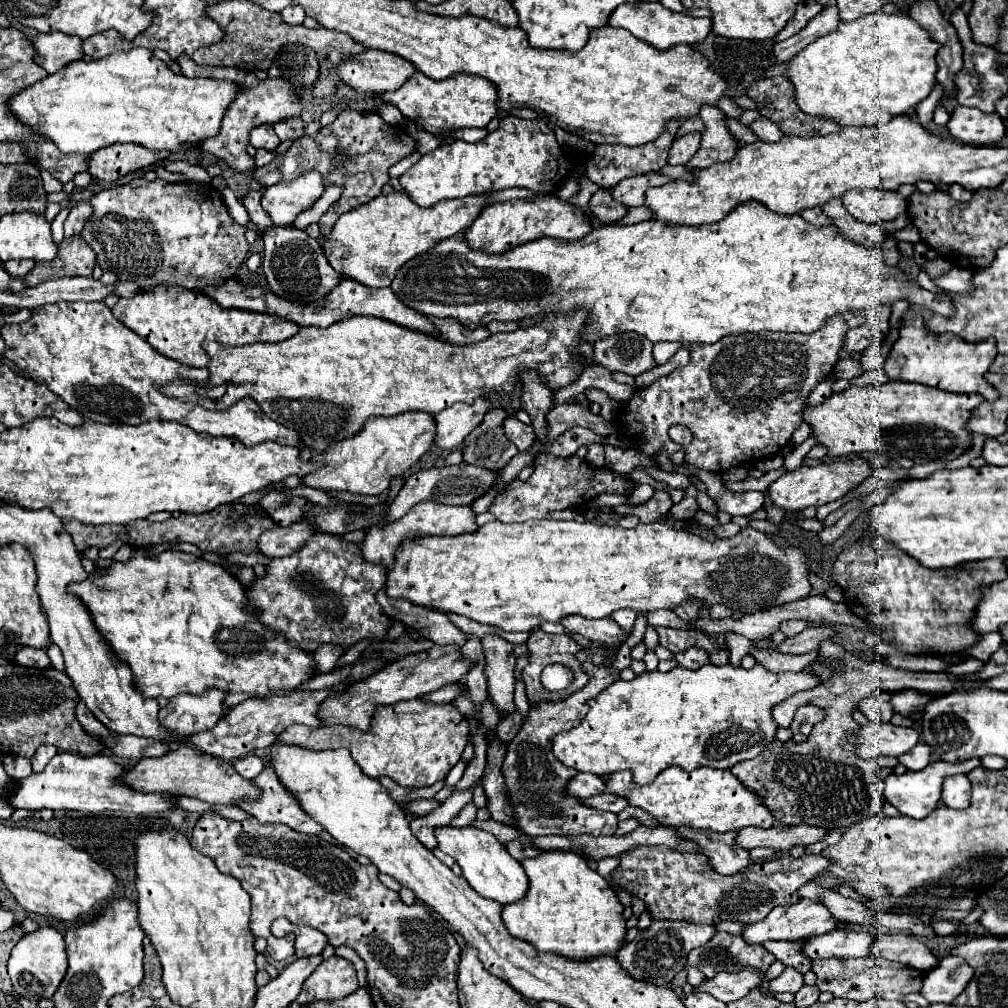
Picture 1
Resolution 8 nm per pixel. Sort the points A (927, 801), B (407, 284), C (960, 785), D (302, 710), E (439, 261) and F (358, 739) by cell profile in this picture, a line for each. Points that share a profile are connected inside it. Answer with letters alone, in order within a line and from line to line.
A
B E
C
D
F

